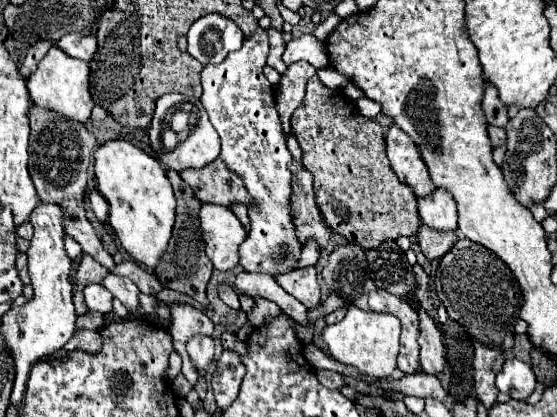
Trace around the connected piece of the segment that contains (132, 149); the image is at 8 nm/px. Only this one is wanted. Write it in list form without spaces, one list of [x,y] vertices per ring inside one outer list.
[[[107,140],[95,154],[97,190],[109,204],[109,224],[135,262],[155,268],[165,252],[175,222],[175,196],[161,164],[127,140]]]

